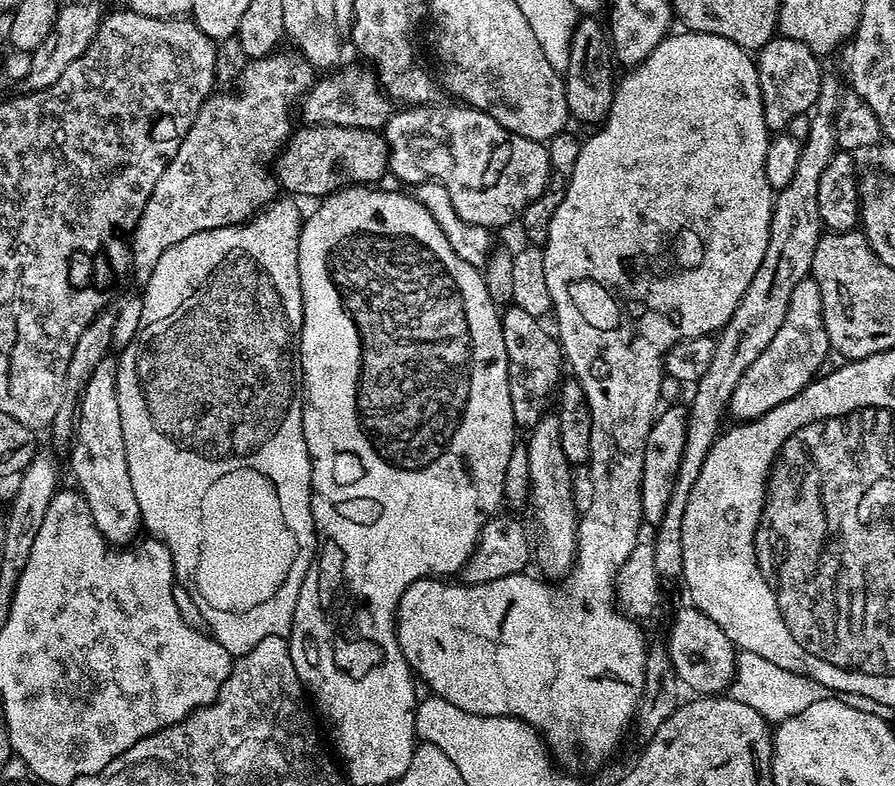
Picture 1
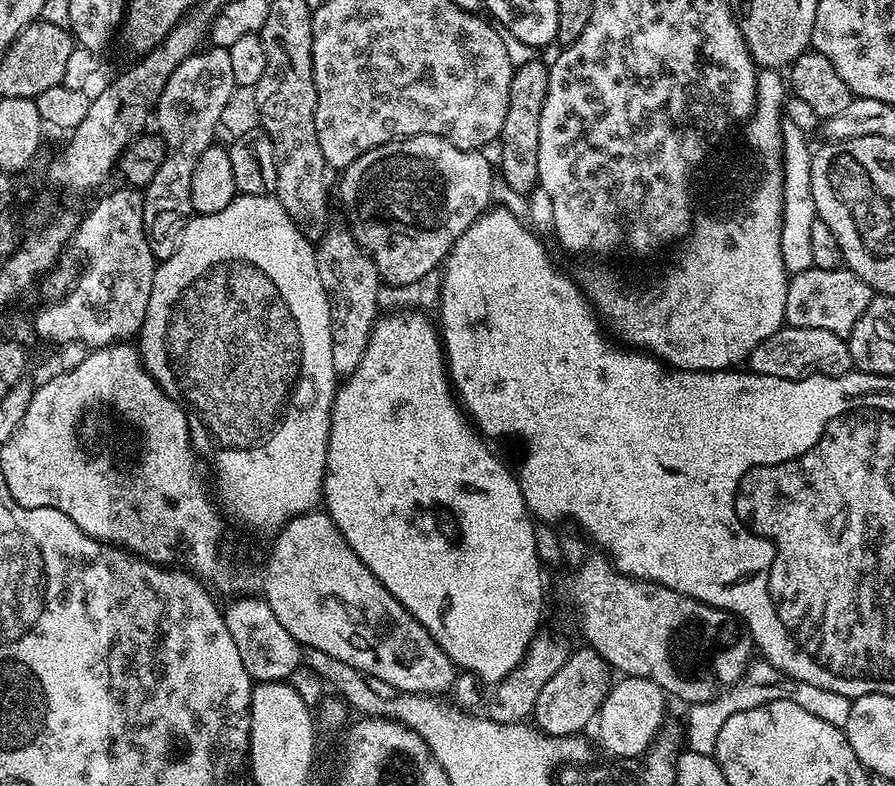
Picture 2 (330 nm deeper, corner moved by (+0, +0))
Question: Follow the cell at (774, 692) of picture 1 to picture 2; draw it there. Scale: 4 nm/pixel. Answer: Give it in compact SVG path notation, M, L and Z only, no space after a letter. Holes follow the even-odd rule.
M756 658L735 684L727 685L712 700L691 705L687 709L688 721L684 724L685 737L683 736L687 751L712 756L718 742L718 730L726 726L726 718L734 714L742 714L742 710L754 710L754 706L762 706L775 700L794 702L802 706L802 710L810 710L810 714L822 718L822 722L830 722L830 726L843 729L846 726L846 718L850 718L852 709L852 700L849 697L838 694L834 690L822 690L822 686L810 686L810 682L798 682L775 668L767 660ZM686 739L688 739L688 744Z

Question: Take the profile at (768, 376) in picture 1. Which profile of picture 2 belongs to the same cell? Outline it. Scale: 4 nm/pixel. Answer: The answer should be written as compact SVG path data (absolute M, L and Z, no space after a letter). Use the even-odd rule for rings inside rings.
M847 266L834 270L807 268L789 279L784 322L787 327L817 327L847 338L854 330L854 322L858 322L866 306L870 306L873 295L872 288Z

